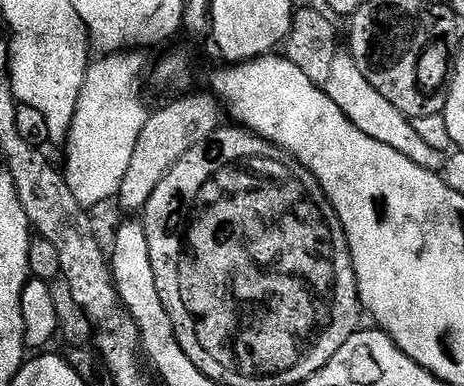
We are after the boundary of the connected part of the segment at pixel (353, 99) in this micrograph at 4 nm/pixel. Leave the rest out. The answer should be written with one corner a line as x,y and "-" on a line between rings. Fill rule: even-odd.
338,51
334,63
331,64
330,75
323,83
323,89
361,132
366,132
372,139
379,140
380,143
401,152
407,159
413,160
415,164
427,168
428,171
437,173
444,171
446,159
444,152
429,144
410,119
399,112
389,100
384,99
379,92
376,92
375,88
372,88
367,78
363,76
363,72
359,71
353,55
348,51

